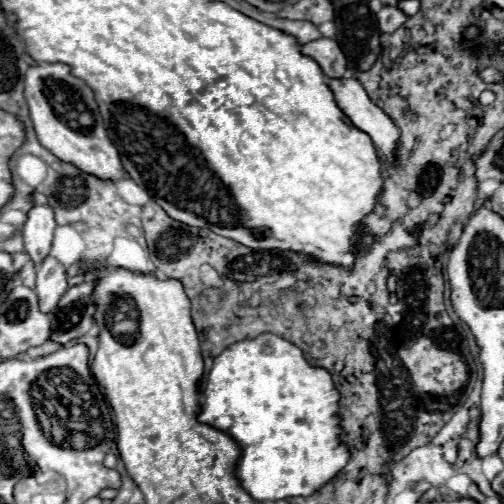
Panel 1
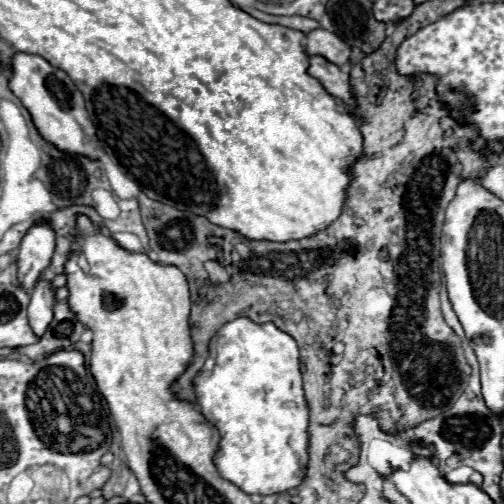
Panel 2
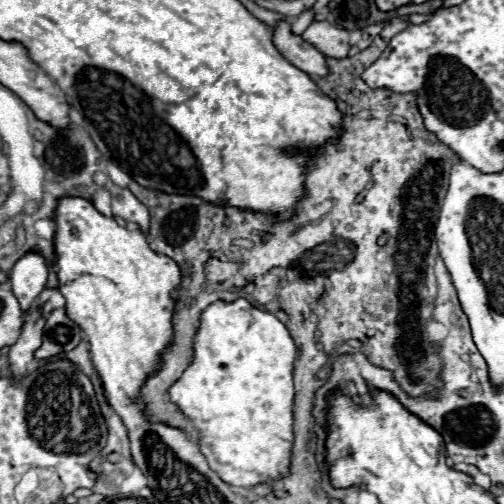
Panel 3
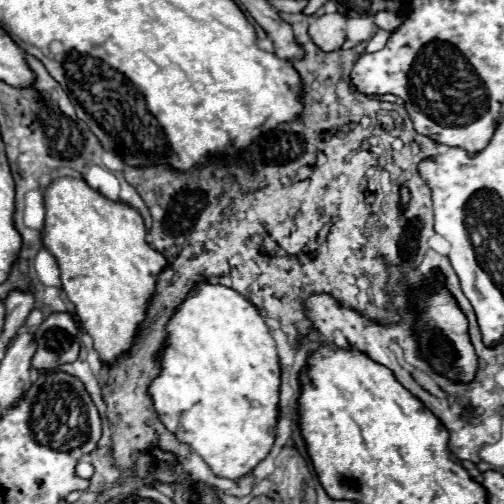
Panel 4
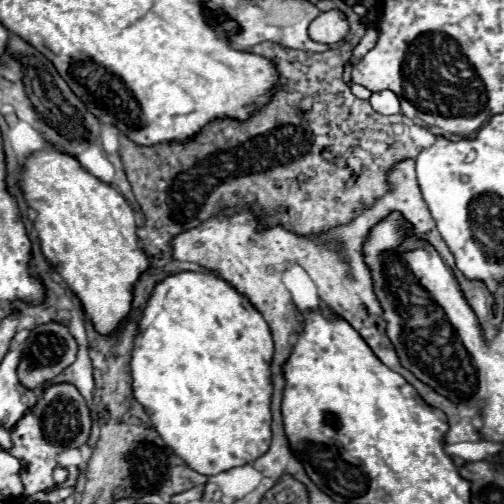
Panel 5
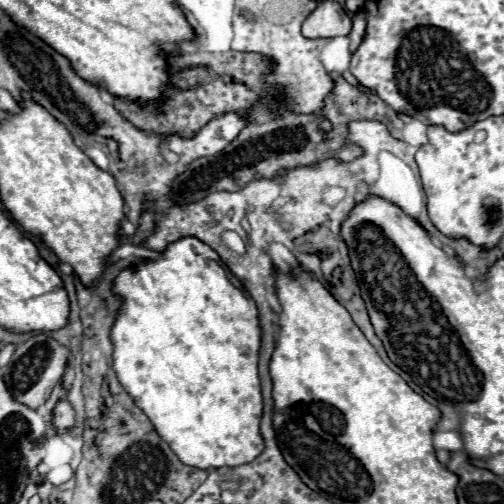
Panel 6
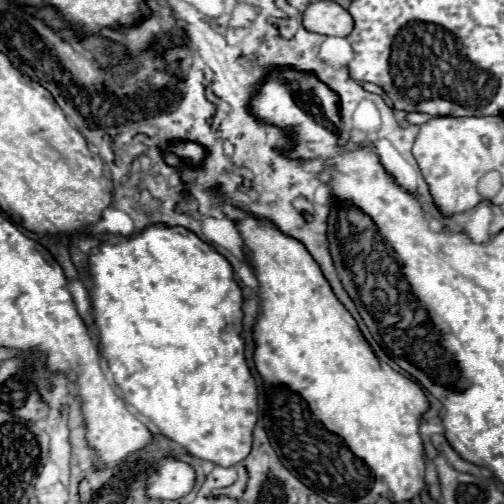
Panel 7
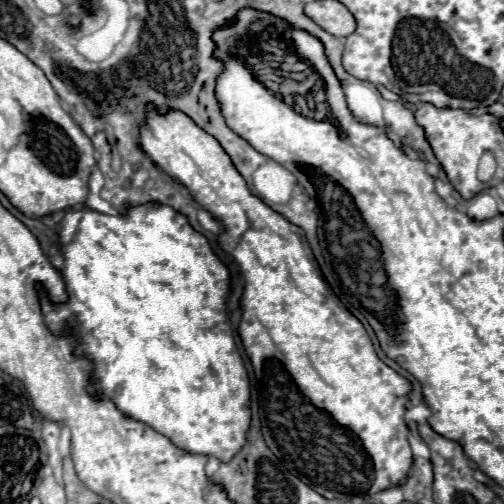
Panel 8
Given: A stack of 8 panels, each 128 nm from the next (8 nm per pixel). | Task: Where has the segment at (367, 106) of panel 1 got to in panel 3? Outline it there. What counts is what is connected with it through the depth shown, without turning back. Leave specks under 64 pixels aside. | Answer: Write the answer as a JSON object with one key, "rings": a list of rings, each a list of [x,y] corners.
{"rings":[[[280,20],[276,24],[276,28],[272,30],[272,42],[276,50],[302,72],[310,76],[312,74],[320,76],[320,72],[324,72],[324,56],[312,44],[308,44],[302,36],[292,34],[290,22]]]}

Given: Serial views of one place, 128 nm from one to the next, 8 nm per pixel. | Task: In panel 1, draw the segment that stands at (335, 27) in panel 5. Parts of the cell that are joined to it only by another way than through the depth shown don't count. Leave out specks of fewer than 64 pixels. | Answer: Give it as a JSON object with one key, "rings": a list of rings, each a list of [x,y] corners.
{"rings":[[[332,38],[312,40],[312,42],[302,46],[302,52],[306,56],[314,58],[328,78],[342,78],[344,76],[348,60],[346,60],[346,56],[340,50],[336,40],[332,40]]]}

